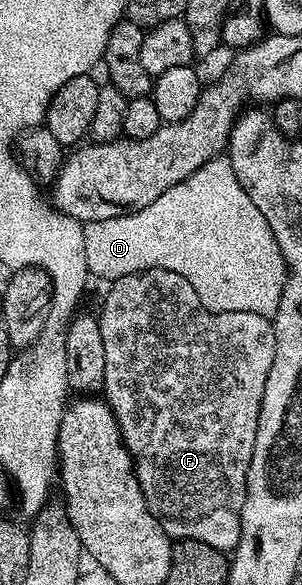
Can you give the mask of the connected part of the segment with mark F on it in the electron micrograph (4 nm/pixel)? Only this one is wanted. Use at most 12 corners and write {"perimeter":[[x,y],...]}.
{"perimeter":[[112,282],[103,397],[171,539],[236,549],[272,320]]}

